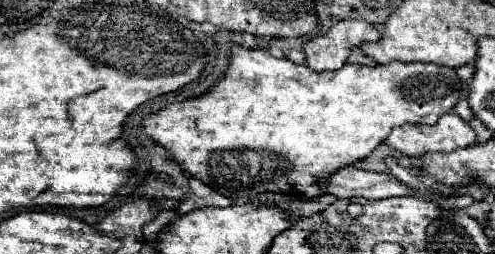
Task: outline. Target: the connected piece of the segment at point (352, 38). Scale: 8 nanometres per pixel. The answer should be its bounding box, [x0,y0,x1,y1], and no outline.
[304,20,382,72]

